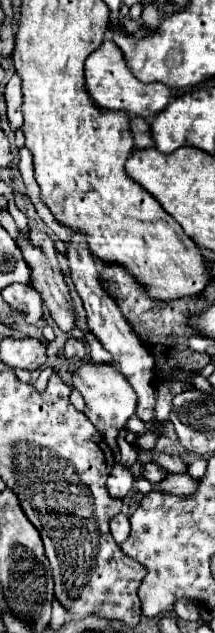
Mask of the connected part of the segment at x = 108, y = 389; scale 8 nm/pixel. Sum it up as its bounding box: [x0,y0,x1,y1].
[72,362,136,446]

